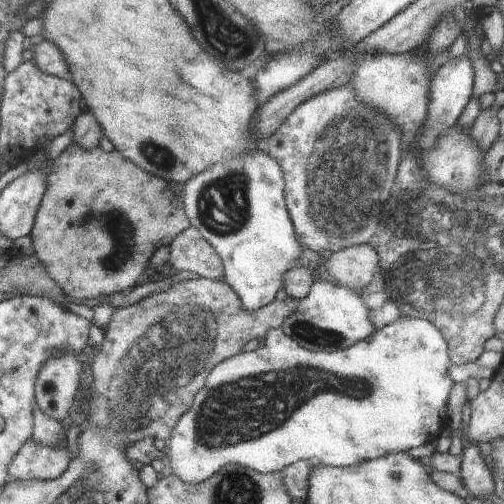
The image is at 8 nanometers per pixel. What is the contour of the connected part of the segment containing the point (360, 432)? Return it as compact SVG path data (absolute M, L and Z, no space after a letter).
M402 313L396 322L383 326L382 330L374 332L368 342L360 341L352 344L346 350L331 353L310 352L303 345L296 344L296 341L292 340L292 337L289 337L282 328L272 328L264 336L264 340L258 345L258 348L250 352L240 351L236 356L224 359L222 363L212 368L212 372L206 378L206 384L196 392L194 404L184 414L180 415L178 422L174 425L170 452L168 453L169 458L166 462L172 468L172 472L176 476L180 476L180 480L194 484L208 480L222 466L227 464L239 464L265 475L274 471L282 471L283 468L292 463L302 460L316 459L324 466L351 467L354 464L363 463L365 460L378 460L387 453L406 453L410 448L418 448L428 440L428 436L430 436L428 424L426 424L428 416L434 417L434 414L440 414L442 418L446 418L448 398L450 398L450 392L454 388L454 382L448 376L448 366L450 366L450 345L447 343L443 332L431 321L415 317L407 318L406 313Z

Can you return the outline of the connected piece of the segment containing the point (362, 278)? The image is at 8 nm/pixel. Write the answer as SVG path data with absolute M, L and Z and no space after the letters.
M361 244L356 245L356 248L343 248L340 252L333 252L328 259L323 258L321 274L361 295L362 290L368 288L368 284L375 278L376 266L376 250L369 244Z

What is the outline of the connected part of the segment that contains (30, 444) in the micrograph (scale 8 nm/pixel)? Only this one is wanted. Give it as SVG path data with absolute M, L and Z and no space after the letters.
M30 438L16 453L9 467L9 476L16 480L58 479L70 466L70 458L65 440L56 448L48 448L48 444L36 444Z

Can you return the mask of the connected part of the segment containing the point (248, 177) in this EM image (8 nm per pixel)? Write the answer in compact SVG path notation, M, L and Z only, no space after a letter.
M258 147L252 154L225 159L212 164L207 171L192 176L182 184L182 205L190 217L190 226L200 232L200 236L216 250L224 268L224 282L231 285L243 301L243 309L258 312L264 304L270 304L282 288L282 276L298 262L302 256L302 246L295 232L294 221L290 220L285 203L284 178L279 161L271 156L265 147Z

